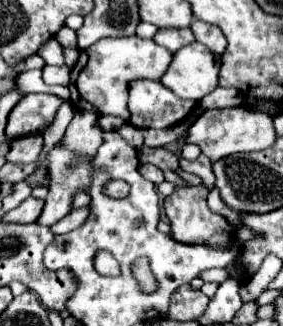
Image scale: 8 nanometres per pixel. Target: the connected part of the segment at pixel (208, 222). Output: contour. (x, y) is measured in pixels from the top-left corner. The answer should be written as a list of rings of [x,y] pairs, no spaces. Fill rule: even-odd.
[[[203,185],[197,187],[177,187],[175,193],[171,197],[165,199],[165,213],[169,217],[171,223],[171,235],[179,241],[187,241],[187,243],[205,243],[205,245],[225,245],[231,235],[233,235],[233,227],[221,217],[209,211],[207,207],[207,189]]]

